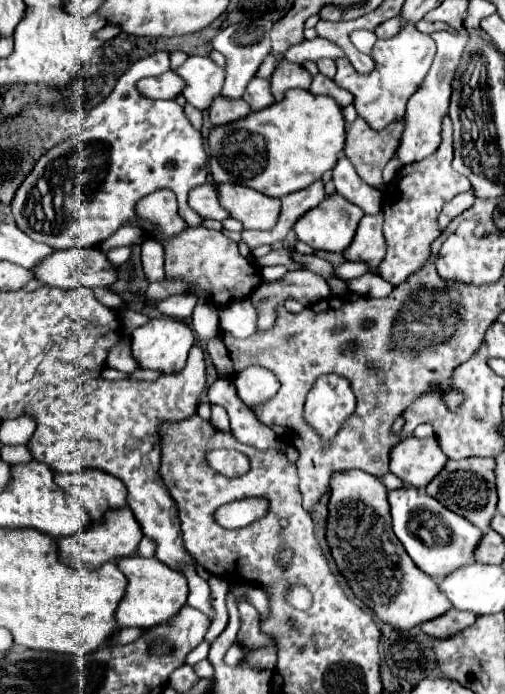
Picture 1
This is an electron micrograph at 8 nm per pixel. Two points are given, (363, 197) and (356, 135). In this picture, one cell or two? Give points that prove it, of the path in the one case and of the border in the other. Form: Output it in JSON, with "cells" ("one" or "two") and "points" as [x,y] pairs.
{"cells":"two","points":[[342,154],[344,154],[351,161],[351,164],[353,164],[353,166],[355,167],[357,174],[370,187],[372,187],[372,189],[382,191]]}

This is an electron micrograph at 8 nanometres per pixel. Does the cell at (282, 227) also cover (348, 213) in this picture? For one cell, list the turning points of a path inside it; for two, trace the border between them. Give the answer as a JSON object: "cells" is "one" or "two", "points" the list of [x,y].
{"cells":"two","points":[[293,229],[295,222],[303,214],[305,214],[305,212],[308,212],[309,210],[315,208],[315,206],[318,206],[325,199],[326,196]]}

